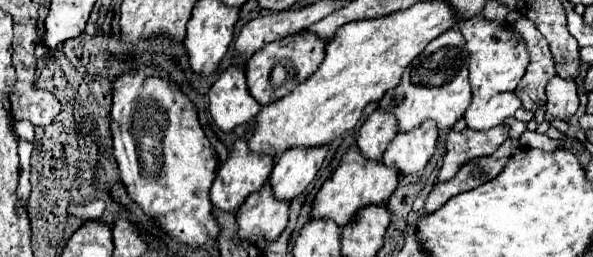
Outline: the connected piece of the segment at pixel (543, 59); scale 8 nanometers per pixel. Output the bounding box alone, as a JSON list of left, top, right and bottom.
[512,18,556,112]

